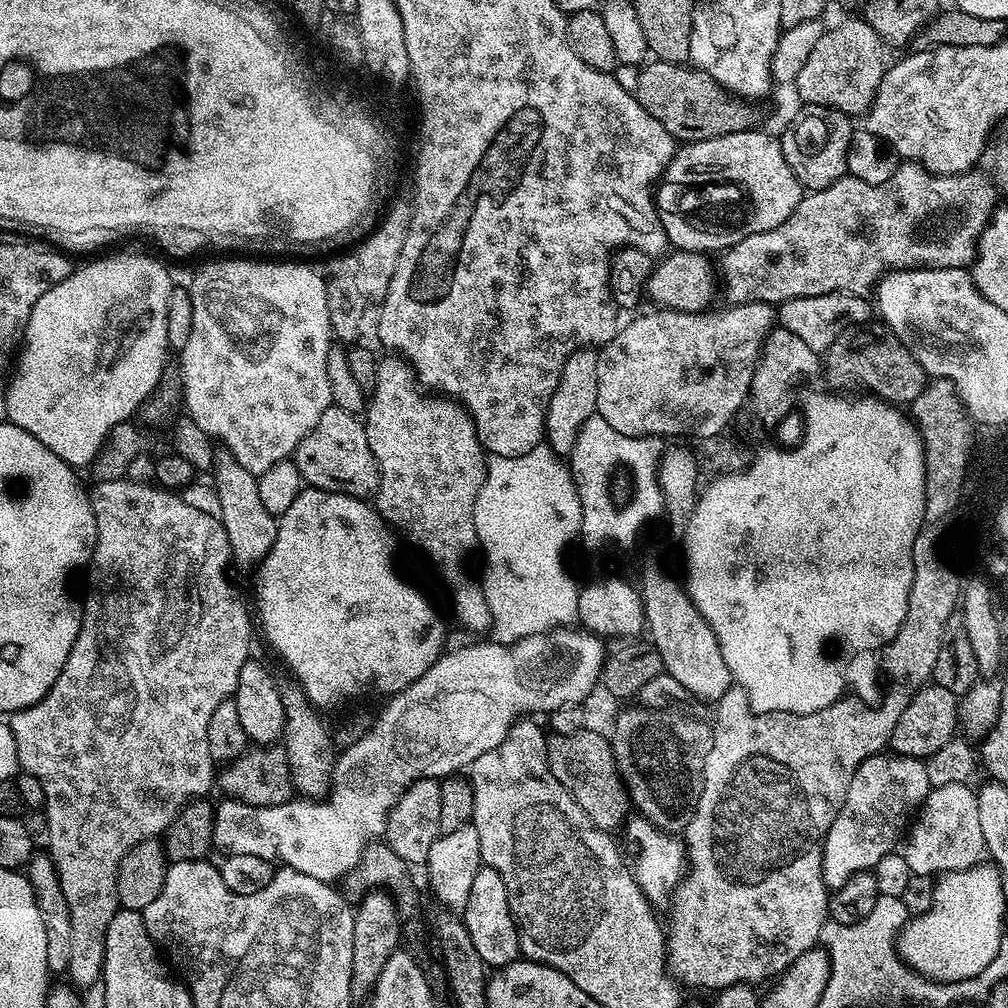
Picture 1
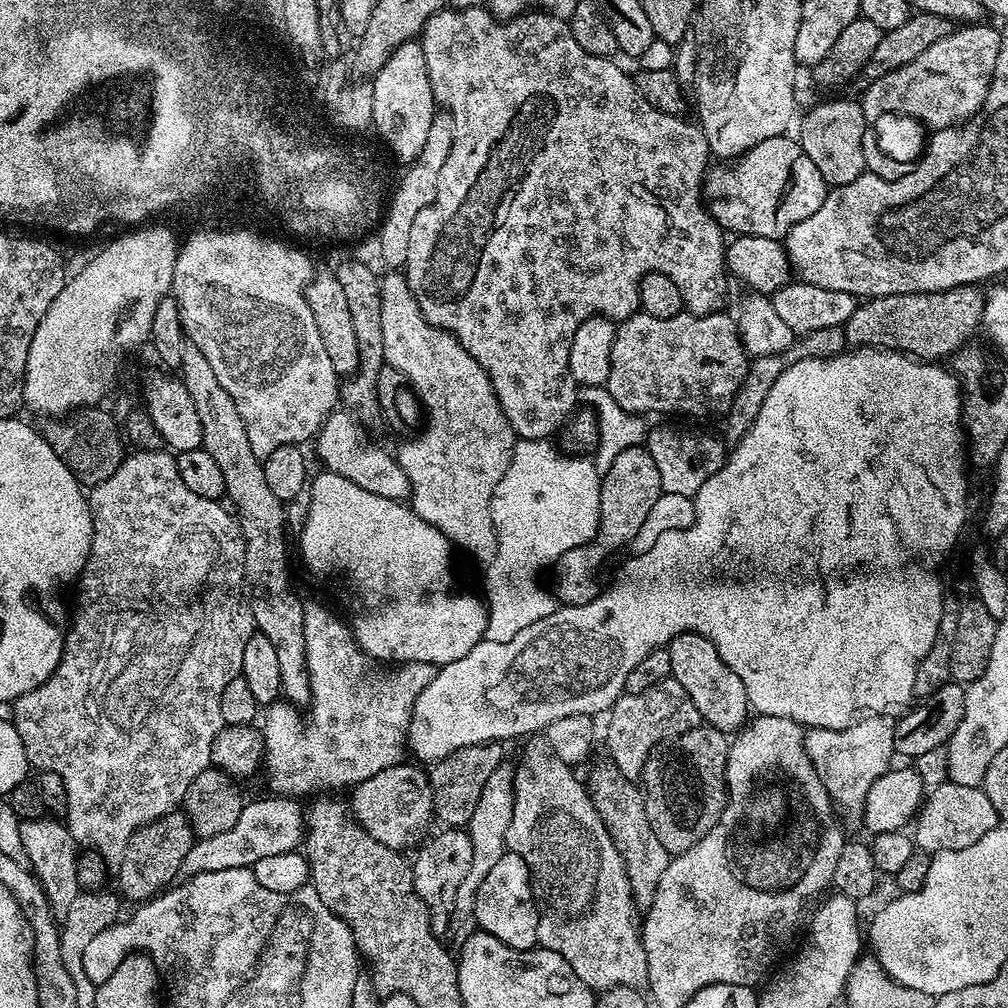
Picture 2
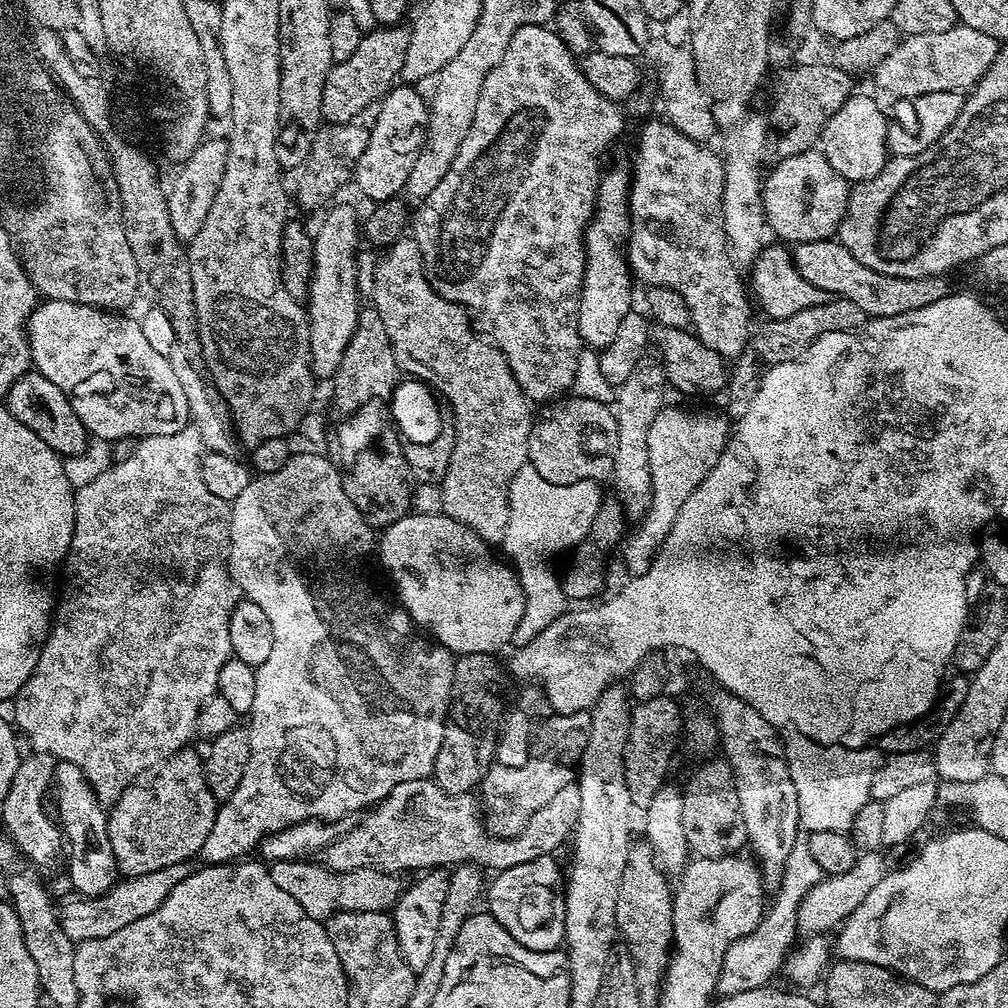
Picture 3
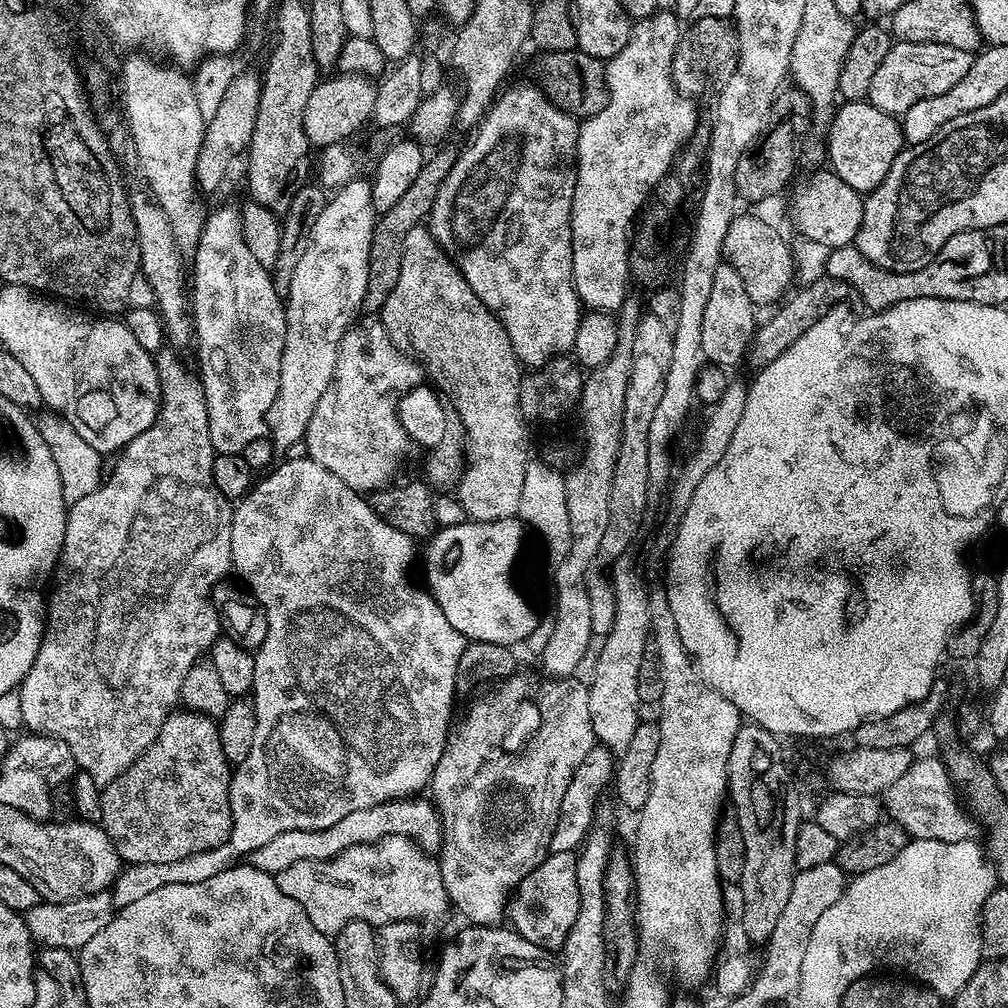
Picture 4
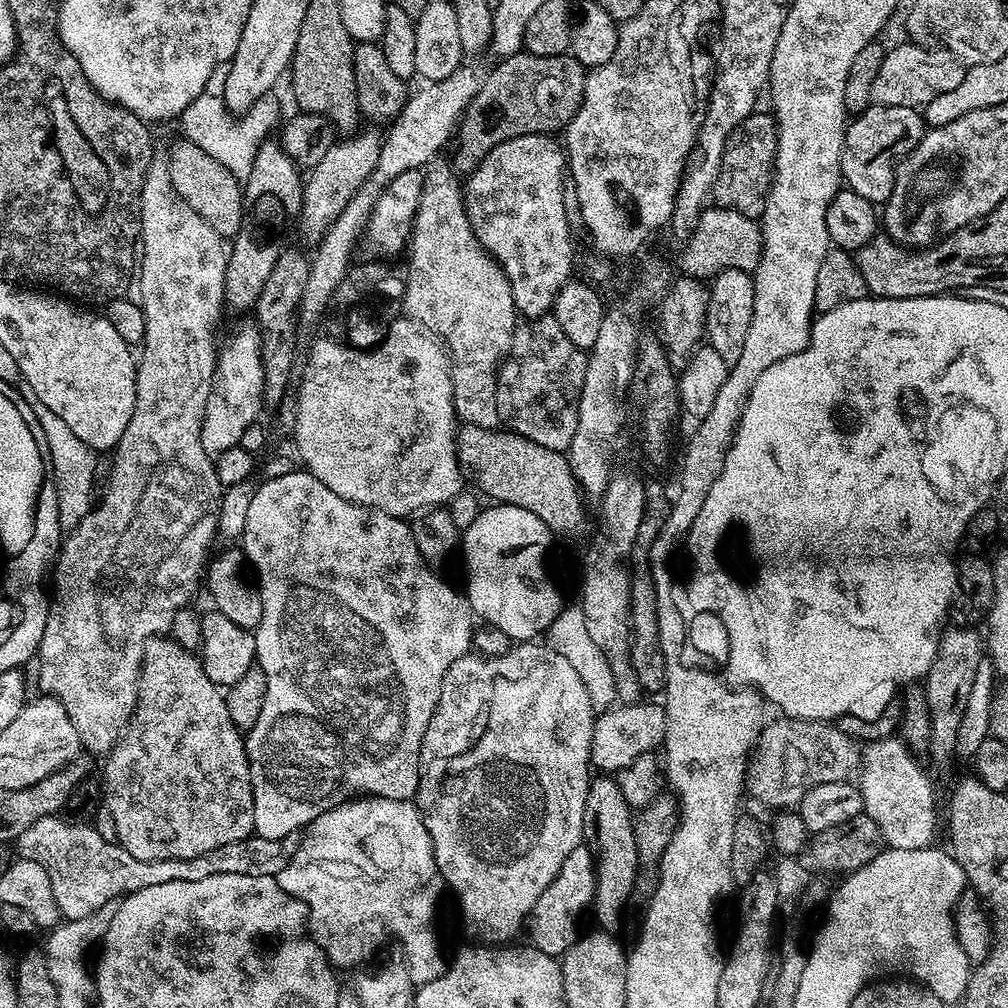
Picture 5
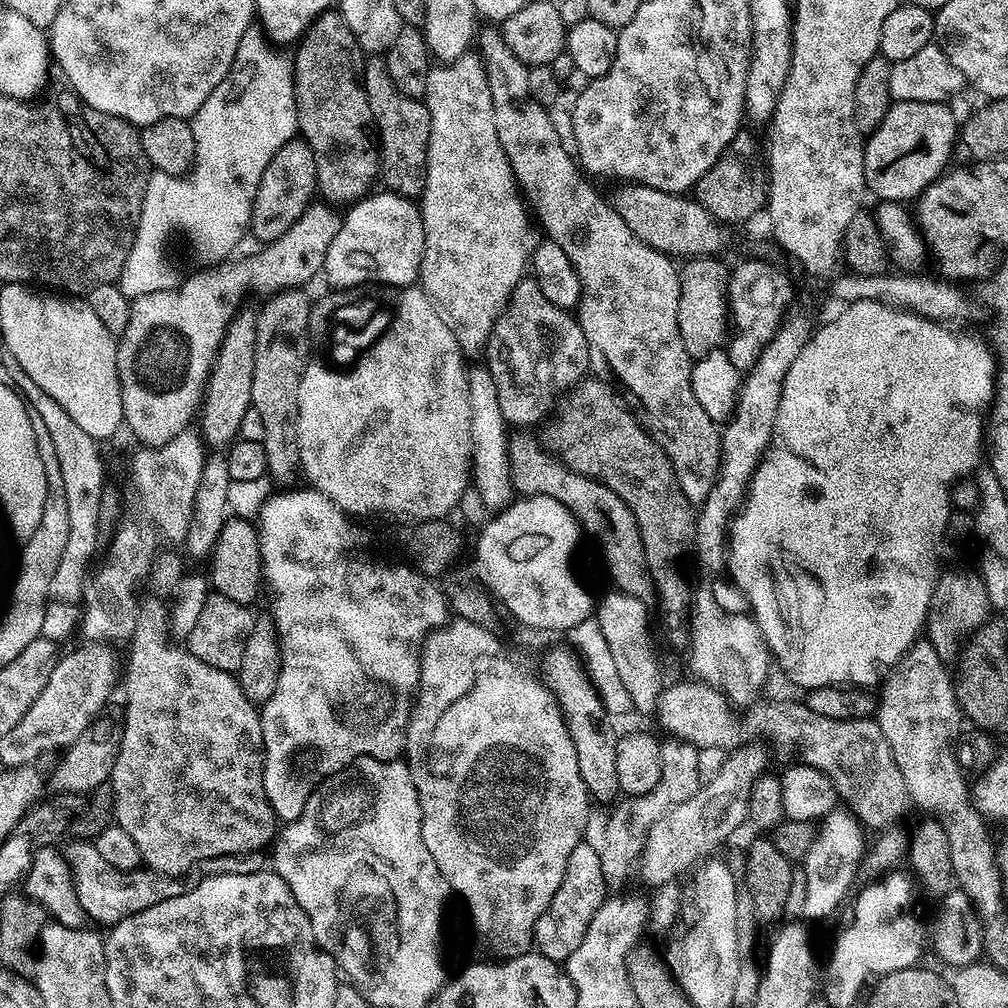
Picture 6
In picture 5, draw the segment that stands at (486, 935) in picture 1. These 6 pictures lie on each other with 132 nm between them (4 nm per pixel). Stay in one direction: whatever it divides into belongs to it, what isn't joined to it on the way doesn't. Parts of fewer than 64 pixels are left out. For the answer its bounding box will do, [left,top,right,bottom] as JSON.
[526,846,596,958]

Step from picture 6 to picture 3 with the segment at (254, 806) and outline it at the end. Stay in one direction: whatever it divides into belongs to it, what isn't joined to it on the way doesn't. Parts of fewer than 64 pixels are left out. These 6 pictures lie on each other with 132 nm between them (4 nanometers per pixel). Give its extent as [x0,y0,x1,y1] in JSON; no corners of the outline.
[107,747,218,877]

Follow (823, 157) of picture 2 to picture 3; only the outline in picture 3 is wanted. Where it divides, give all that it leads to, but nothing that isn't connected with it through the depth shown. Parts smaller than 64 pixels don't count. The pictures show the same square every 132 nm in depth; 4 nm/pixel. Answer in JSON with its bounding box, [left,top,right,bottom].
[819,94,890,182]

